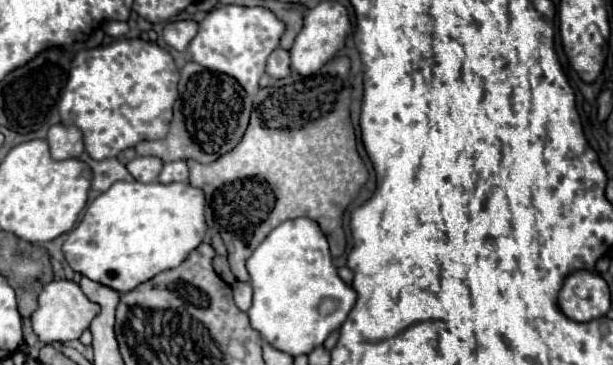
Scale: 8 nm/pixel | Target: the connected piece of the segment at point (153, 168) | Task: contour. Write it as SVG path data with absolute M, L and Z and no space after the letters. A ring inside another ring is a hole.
M137 156L135 160L131 160L127 164L129 174L137 182L155 182L161 168L163 168L163 162L159 158L155 158L155 156Z

